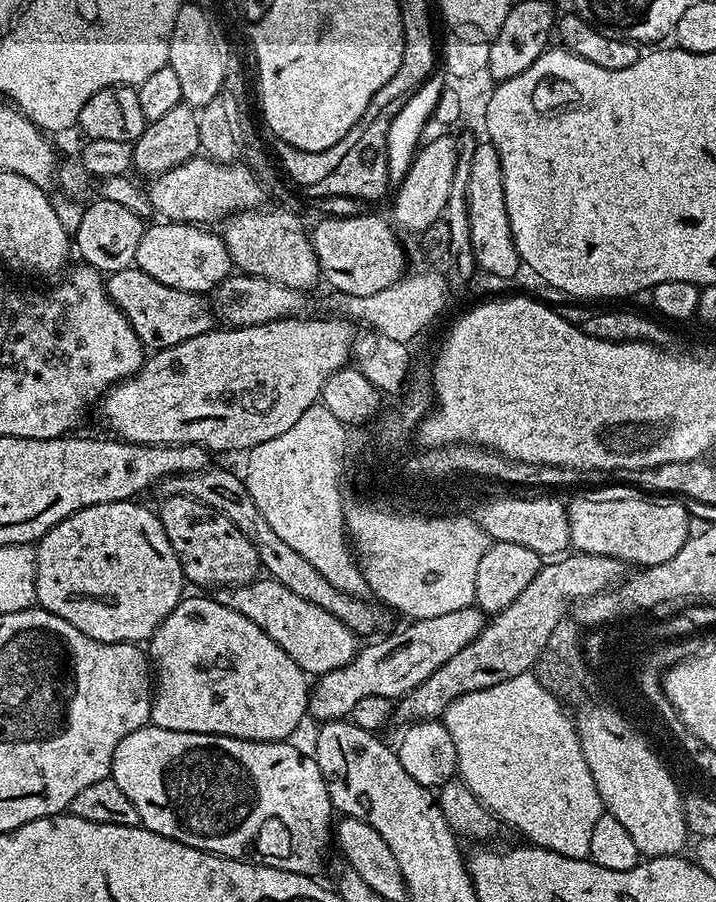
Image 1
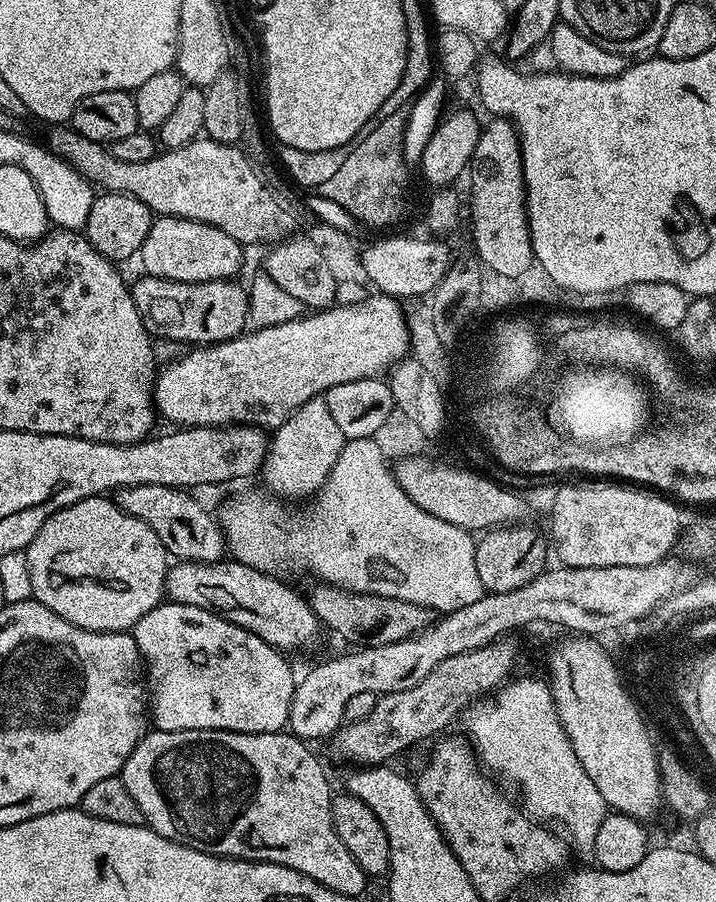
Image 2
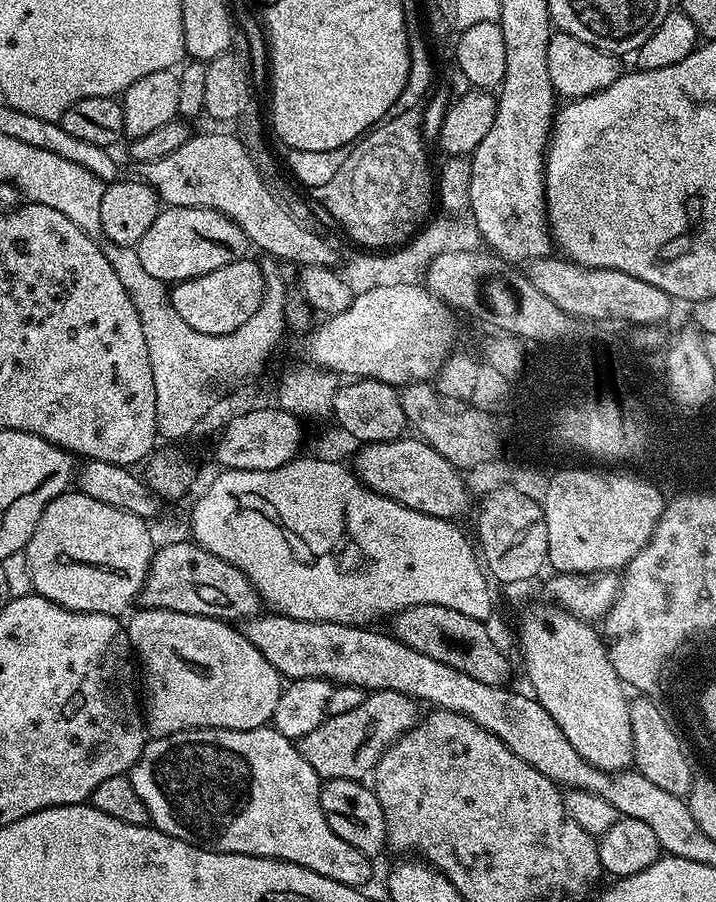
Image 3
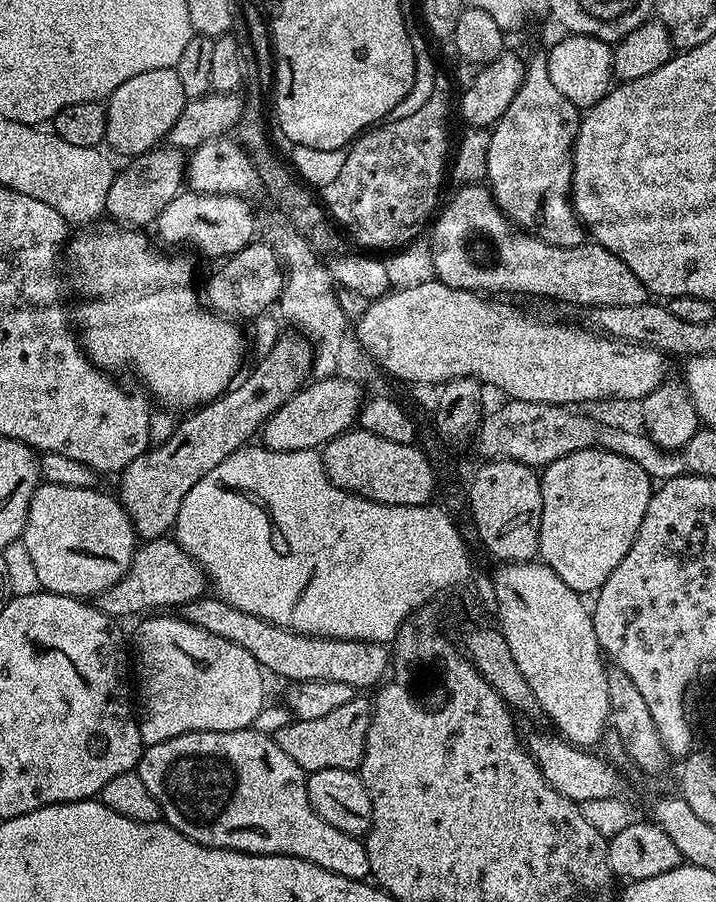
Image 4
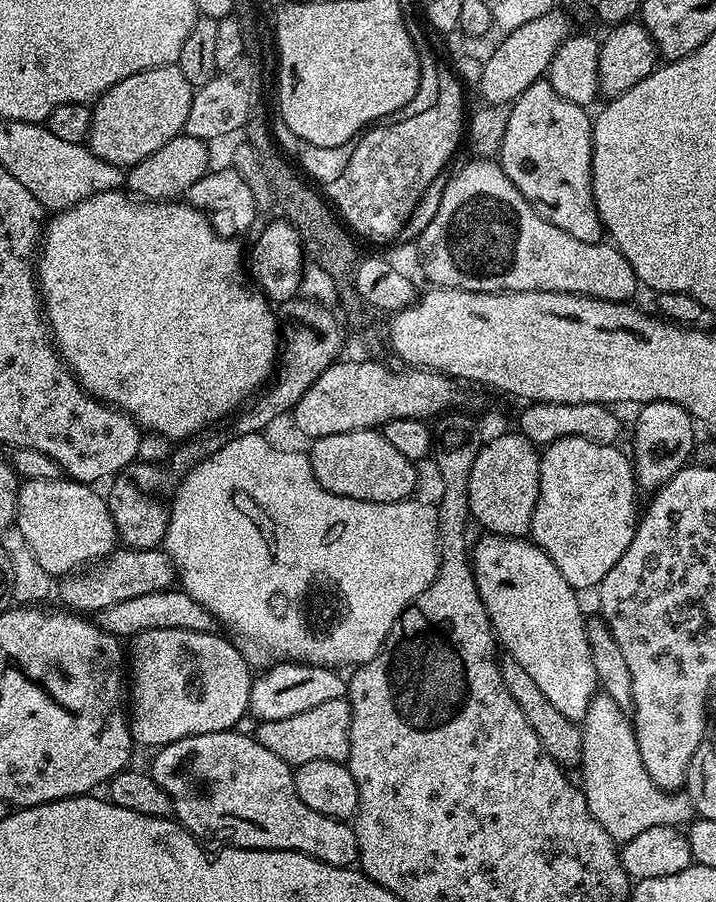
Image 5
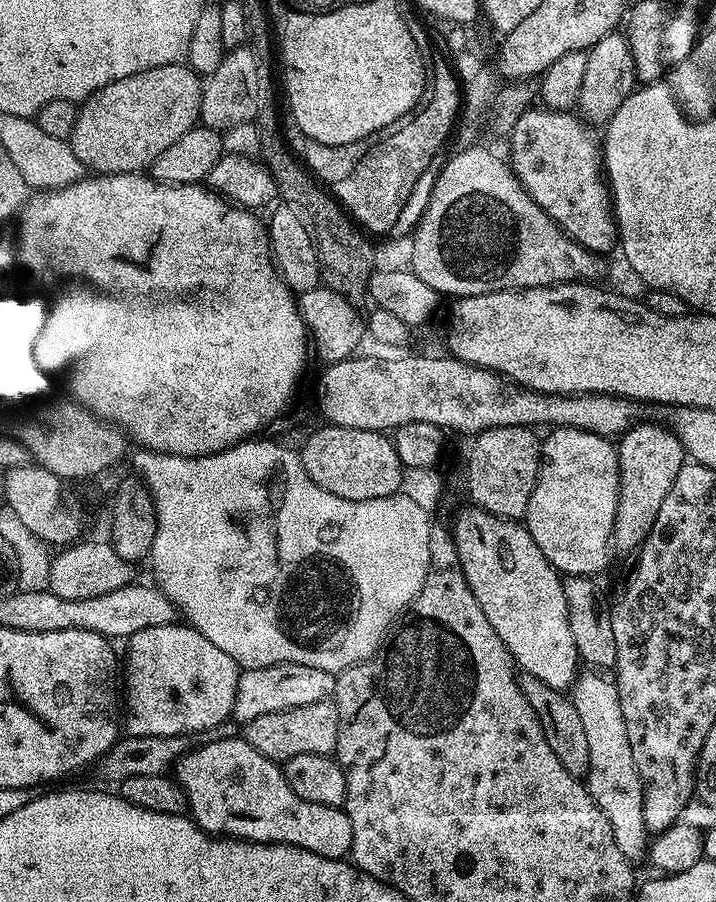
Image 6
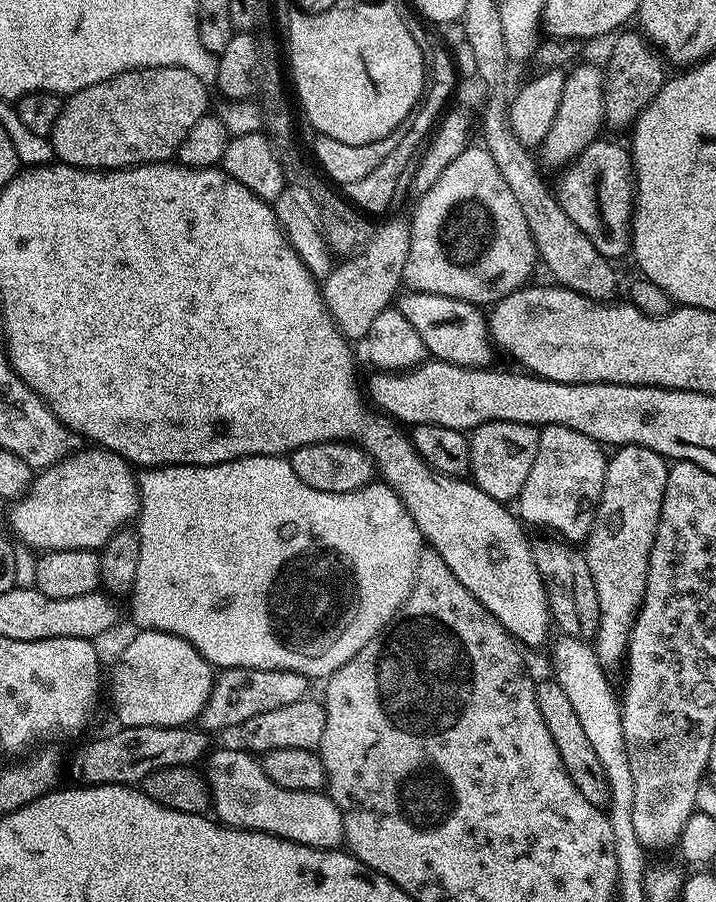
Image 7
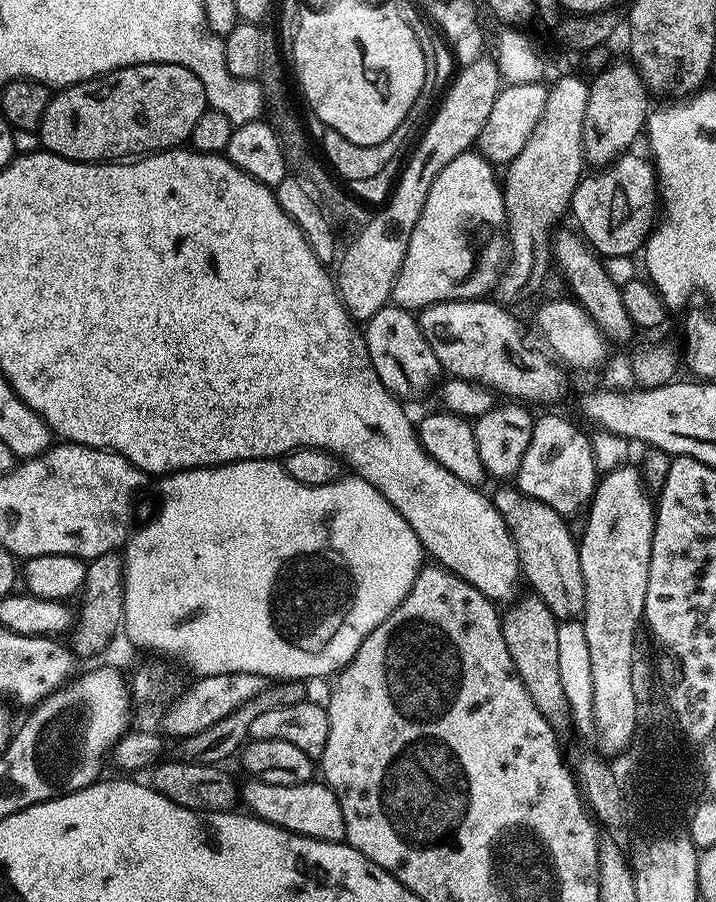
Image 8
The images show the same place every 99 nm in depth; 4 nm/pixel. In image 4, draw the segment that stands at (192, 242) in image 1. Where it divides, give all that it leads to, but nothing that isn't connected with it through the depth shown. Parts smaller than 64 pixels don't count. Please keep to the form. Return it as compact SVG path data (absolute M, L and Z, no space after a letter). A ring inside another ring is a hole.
M182 190L174 202L162 210L154 231L168 240L193 240L198 251L208 256L227 258L257 239L256 216L248 204L251 203L245 197L227 192Z

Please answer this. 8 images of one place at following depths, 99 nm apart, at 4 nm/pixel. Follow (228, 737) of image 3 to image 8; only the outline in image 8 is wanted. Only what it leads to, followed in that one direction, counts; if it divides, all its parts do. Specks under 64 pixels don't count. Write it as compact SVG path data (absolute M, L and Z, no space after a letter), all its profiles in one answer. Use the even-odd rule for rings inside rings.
M248 778L245 781L243 807L257 819L315 840L335 844L344 840L346 822L342 818L342 806L338 806L338 798L328 789L327 784L309 782L298 786L274 786L255 778Z

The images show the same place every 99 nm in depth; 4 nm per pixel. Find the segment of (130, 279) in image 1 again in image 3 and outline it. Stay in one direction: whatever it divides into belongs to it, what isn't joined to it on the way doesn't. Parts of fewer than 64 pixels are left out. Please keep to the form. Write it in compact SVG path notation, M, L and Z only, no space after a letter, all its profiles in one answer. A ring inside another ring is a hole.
M252 258L235 260L230 266L218 266L218 270L210 270L210 274L195 276L192 280L181 280L170 288L170 299L174 310L178 310L178 318L186 322L186 326L198 330L198 334L221 336L230 334L230 330L238 330L242 322L247 322L254 315L254 310L264 297L264 279L259 263Z

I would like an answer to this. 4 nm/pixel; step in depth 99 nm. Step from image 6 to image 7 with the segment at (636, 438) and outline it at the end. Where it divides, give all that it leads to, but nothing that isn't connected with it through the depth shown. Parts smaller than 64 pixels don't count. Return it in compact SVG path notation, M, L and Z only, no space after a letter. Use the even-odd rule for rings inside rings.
M626 444L615 449L616 452L607 457L608 469L604 479L604 490L600 504L596 507L596 521L592 523L586 541L586 555L590 574L594 578L594 590L598 590L598 610L600 626L594 637L596 657L605 666L611 666L625 659L628 650L628 639L640 607L644 601L644 591L648 581L650 566L650 550L654 546L654 538L658 530L658 522L662 514L662 498L666 494L666 478L669 461L654 450L637 444Z

